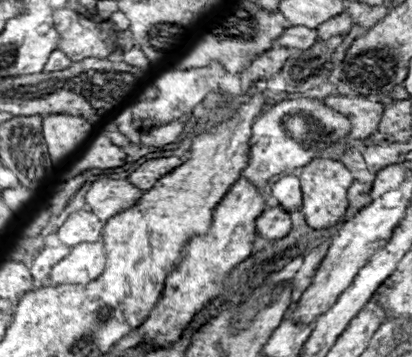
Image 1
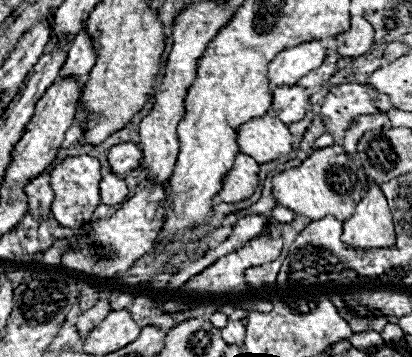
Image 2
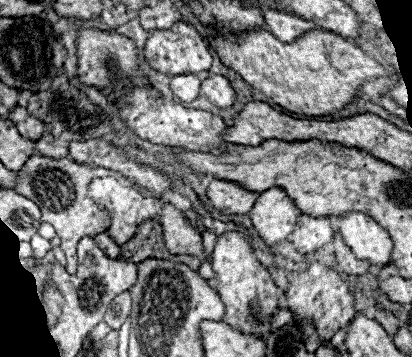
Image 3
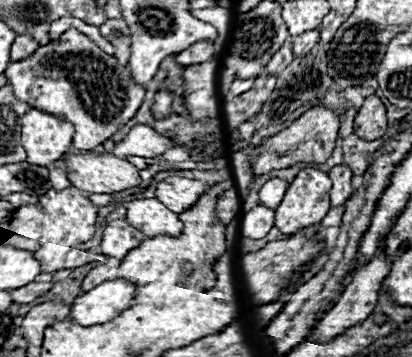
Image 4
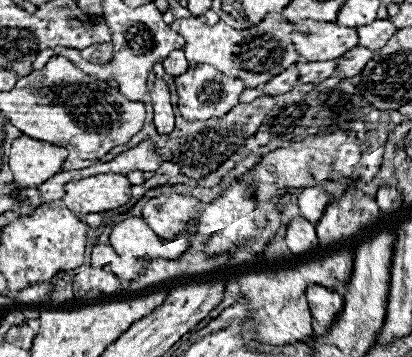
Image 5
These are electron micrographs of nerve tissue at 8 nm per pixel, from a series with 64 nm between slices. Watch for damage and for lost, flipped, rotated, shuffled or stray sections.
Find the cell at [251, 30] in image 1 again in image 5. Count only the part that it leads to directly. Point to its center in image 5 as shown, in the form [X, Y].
[258, 56]

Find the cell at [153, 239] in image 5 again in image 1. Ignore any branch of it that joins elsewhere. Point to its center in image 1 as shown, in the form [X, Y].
[109, 197]

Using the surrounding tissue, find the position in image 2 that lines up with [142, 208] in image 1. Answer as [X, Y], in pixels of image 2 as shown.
[235, 133]

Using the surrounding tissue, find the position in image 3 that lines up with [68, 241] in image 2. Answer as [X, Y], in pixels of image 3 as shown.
[131, 54]

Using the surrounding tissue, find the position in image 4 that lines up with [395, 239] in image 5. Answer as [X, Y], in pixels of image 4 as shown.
[364, 254]

